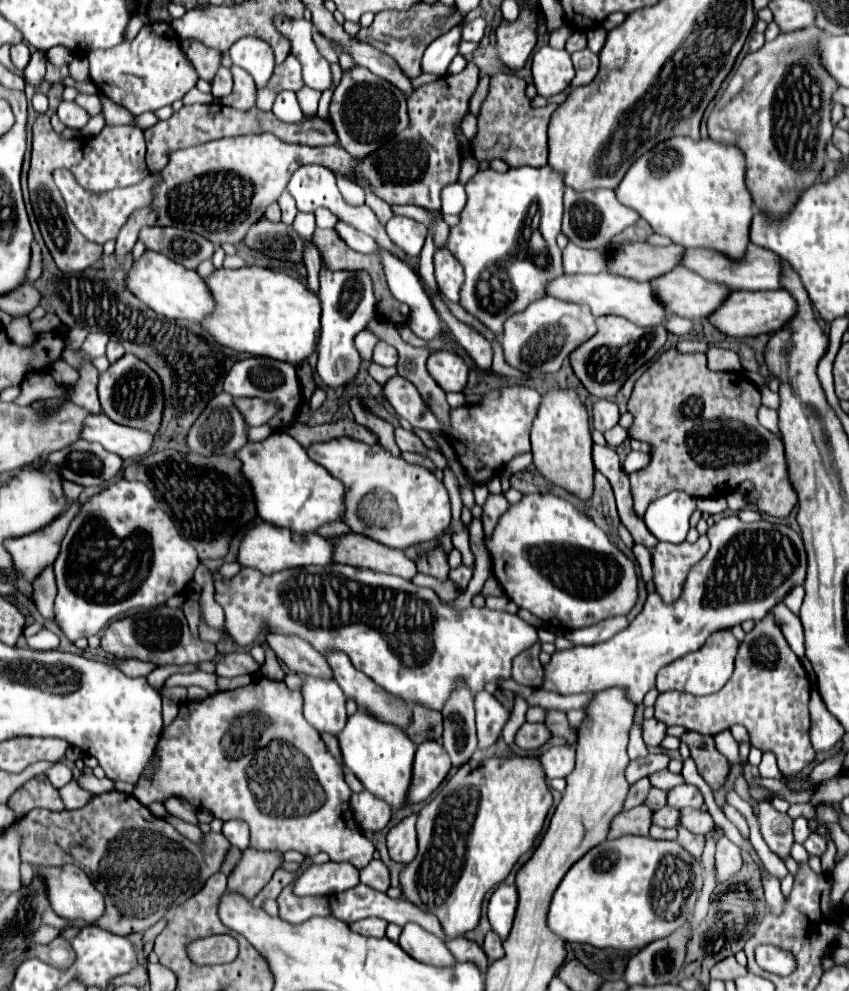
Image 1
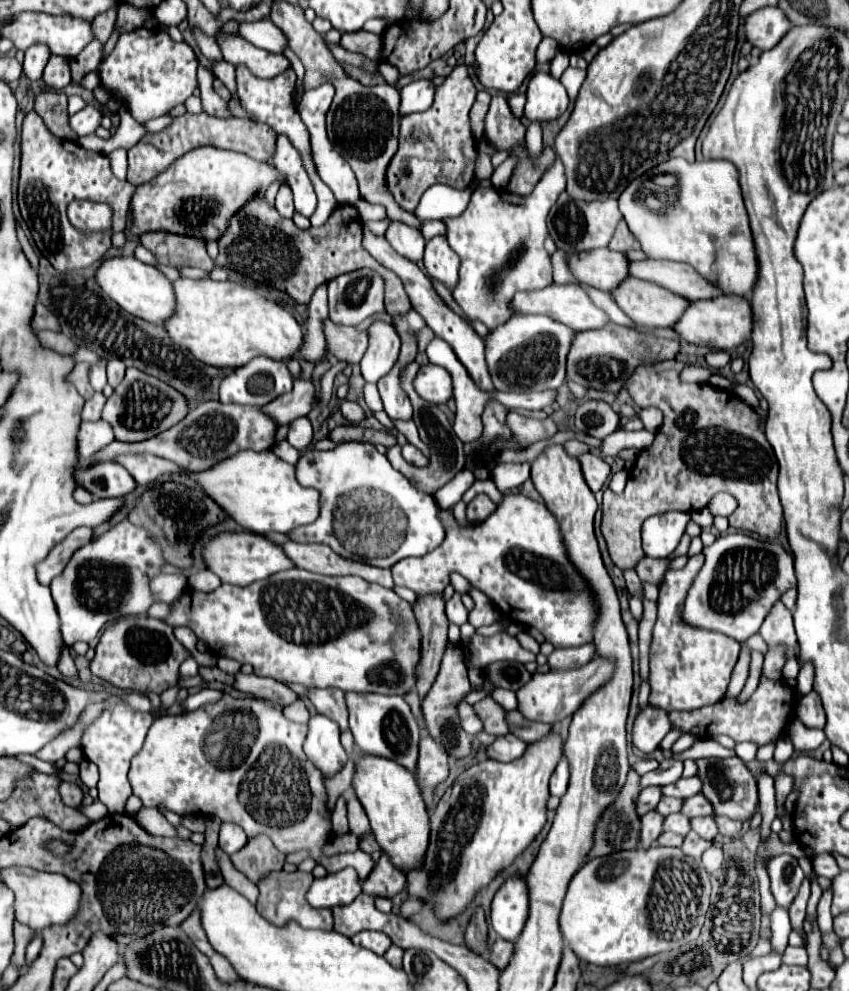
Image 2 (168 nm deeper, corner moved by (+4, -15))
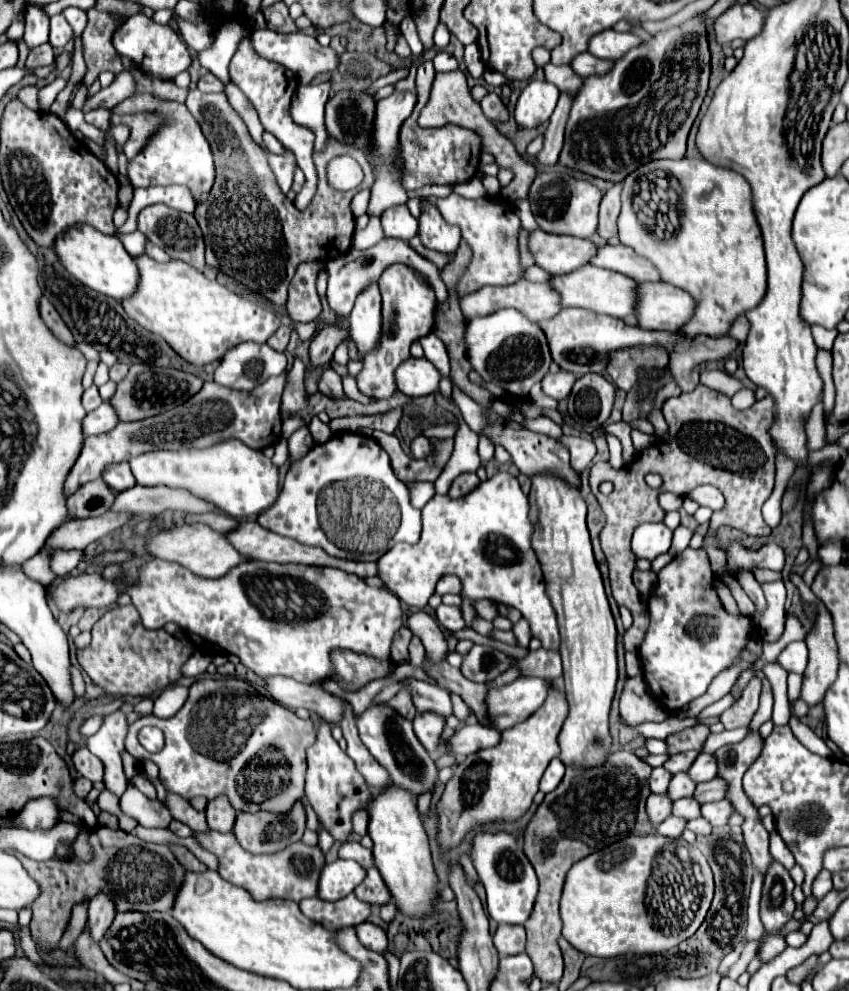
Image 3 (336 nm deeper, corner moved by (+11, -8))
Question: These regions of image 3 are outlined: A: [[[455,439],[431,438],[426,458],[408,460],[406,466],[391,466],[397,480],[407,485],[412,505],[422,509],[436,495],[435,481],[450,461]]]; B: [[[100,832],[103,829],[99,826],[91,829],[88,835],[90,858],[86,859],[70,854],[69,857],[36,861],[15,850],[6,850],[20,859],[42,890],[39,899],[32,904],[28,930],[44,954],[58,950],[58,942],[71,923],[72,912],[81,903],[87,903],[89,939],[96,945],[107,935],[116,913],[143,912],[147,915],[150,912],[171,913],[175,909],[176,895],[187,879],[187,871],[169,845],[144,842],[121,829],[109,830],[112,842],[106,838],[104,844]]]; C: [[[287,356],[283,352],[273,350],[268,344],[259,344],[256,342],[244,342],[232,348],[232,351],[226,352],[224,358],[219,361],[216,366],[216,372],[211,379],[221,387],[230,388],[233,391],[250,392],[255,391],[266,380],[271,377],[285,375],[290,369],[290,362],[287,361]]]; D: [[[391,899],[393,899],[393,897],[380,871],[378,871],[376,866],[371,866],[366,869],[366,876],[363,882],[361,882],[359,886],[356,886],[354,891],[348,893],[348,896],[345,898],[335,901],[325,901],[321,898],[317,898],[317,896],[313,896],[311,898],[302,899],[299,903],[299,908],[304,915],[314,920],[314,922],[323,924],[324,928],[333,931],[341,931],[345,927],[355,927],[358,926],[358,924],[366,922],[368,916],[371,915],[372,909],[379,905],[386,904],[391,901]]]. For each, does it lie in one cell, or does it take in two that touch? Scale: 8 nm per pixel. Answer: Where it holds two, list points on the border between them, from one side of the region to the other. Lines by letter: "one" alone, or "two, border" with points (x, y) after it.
A: two, border (434, 483), (423, 480), (406, 484)
B: two, border (88, 903), (97, 894), (106, 894), (116, 912)
C: one
D: two, border (354, 891), (357, 896), (368, 901), (374, 907)

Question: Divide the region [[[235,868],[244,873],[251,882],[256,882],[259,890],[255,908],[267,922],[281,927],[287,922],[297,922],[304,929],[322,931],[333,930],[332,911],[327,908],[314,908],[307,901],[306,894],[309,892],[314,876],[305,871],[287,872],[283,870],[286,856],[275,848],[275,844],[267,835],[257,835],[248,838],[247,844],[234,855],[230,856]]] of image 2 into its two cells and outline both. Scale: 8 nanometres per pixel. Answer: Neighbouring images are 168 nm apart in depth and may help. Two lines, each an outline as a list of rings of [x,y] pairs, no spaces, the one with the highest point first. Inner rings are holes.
[[[267,835],[248,838],[247,844],[230,856],[235,868],[251,882],[258,882],[266,873],[283,870],[286,856],[275,848]]]
[[[284,870],[266,873],[262,879],[256,882],[259,890],[255,908],[267,922],[281,927],[287,922],[297,922],[304,929],[314,929],[322,931],[333,930],[332,911],[327,908],[314,908],[307,901],[306,894],[309,892],[314,876],[305,871],[287,872]]]

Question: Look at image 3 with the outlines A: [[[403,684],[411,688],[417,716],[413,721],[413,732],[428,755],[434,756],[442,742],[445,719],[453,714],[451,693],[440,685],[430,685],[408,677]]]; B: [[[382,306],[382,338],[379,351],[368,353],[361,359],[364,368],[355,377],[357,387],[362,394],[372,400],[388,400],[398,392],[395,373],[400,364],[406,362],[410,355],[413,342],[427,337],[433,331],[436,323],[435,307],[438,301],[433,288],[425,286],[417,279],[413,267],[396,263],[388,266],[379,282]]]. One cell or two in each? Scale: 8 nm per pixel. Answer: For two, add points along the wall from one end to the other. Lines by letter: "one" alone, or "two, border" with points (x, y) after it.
A: two, border (417, 713), (433, 711), (444, 719)
B: one

